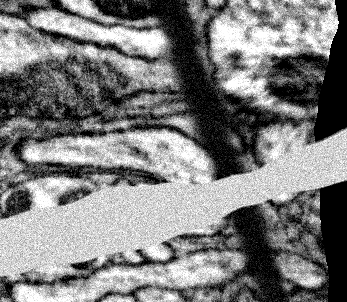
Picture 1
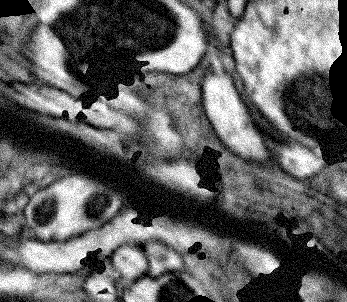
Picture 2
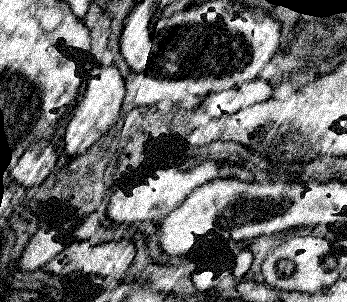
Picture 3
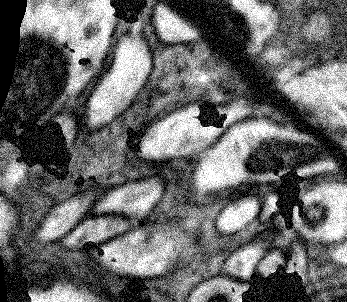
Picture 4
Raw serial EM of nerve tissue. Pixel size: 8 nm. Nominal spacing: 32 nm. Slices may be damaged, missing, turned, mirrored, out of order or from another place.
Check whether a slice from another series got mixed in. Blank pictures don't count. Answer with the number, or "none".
none

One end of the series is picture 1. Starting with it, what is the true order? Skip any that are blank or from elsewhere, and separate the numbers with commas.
1, 2, 3, 4

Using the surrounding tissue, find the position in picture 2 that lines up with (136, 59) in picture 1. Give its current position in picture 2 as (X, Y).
(106, 132)

